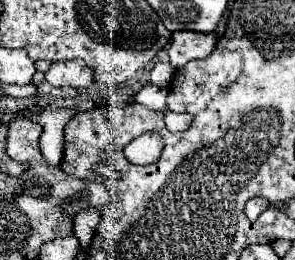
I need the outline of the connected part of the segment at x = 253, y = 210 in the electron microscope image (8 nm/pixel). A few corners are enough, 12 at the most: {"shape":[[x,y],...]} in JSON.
{"shape":[[253,197],[245,205],[249,221],[267,209],[269,201],[263,197]]}

